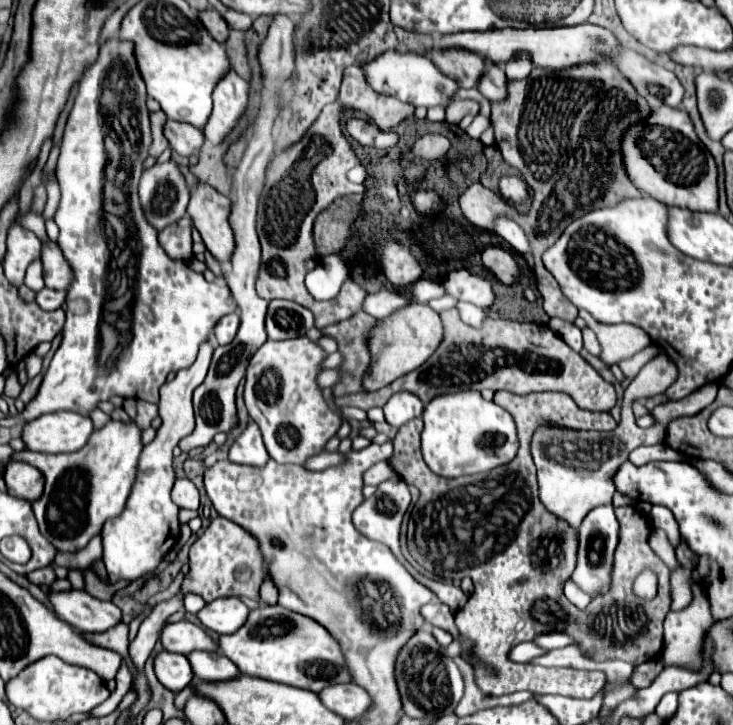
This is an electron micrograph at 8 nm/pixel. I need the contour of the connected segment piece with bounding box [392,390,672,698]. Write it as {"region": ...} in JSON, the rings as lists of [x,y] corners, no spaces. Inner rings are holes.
{"region":[[[498,390],[494,394],[494,402],[506,408],[518,426],[518,438],[520,438],[520,450],[516,458],[510,464],[504,464],[488,474],[474,474],[464,478],[440,478],[428,470],[426,462],[420,454],[420,432],[422,432],[422,418],[414,418],[400,426],[396,438],[394,438],[394,454],[392,454],[392,466],[398,476],[404,478],[406,484],[414,484],[420,490],[420,498],[416,506],[412,508],[406,542],[410,556],[428,572],[448,576],[448,574],[464,574],[470,576],[474,582],[474,594],[469,596],[467,603],[456,612],[456,626],[464,638],[474,640],[474,656],[480,658],[487,669],[474,668],[476,684],[487,695],[502,696],[516,692],[516,690],[528,690],[532,694],[560,694],[570,698],[594,698],[600,692],[600,686],[604,684],[604,676],[600,672],[582,672],[578,670],[578,676],[570,668],[558,668],[548,670],[542,666],[514,666],[508,660],[508,650],[514,648],[518,642],[534,640],[536,636],[544,632],[564,632],[574,638],[574,642],[580,646],[580,650],[590,656],[592,660],[624,660],[632,666],[640,666],[652,658],[656,658],[662,650],[662,622],[664,616],[670,610],[670,578],[666,574],[666,564],[656,556],[649,545],[650,526],[646,516],[634,508],[624,506],[616,508],[616,518],[620,522],[620,542],[614,552],[614,568],[610,588],[604,595],[593,598],[586,608],[586,616],[592,615],[590,622],[582,618],[584,614],[578,614],[578,610],[564,598],[562,584],[566,578],[574,572],[576,562],[576,532],[568,530],[566,522],[560,522],[560,518],[554,518],[540,506],[538,500],[538,482],[536,482],[536,466],[532,462],[530,454],[530,442],[532,434],[542,426],[556,426],[556,428],[572,428],[572,430],[614,430],[616,422],[610,414],[604,412],[586,412],[580,410],[574,400],[564,392],[532,392],[532,394],[512,394],[506,390]],[[646,568],[652,568],[658,576],[658,594],[654,600],[642,600],[634,594],[632,586],[636,576]],[[612,607],[612,614],[602,612],[602,608]]]}

